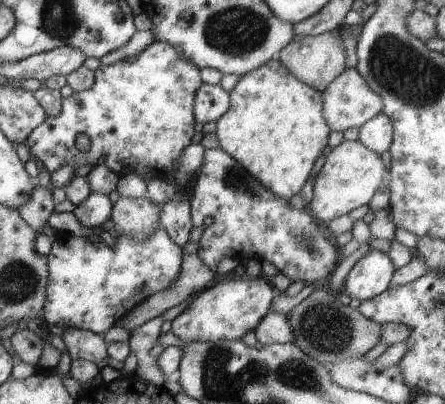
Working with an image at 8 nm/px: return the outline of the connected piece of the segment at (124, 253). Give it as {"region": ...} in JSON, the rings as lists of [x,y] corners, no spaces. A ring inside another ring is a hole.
{"region":[[[160,226],[144,241],[134,241],[118,234],[114,245],[108,247],[104,242],[92,243],[88,238],[59,234],[51,241],[51,249],[47,255],[48,283],[46,284],[46,301],[42,314],[47,325],[63,328],[81,329],[103,335],[114,321],[122,319],[134,305],[154,295],[156,291],[164,291],[174,283],[180,271],[182,248],[176,245]]]}

